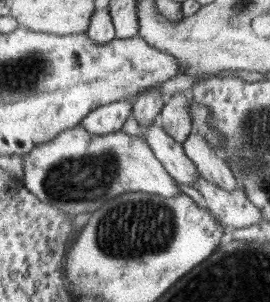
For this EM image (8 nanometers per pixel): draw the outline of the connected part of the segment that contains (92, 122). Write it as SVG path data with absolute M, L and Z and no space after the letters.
M116 100L115 102L98 106L82 118L79 123L88 133L92 135L106 135L121 130L126 119L132 115L133 103L127 100Z

